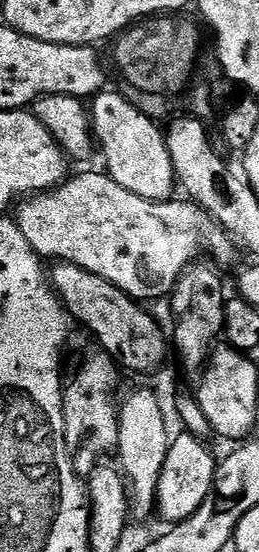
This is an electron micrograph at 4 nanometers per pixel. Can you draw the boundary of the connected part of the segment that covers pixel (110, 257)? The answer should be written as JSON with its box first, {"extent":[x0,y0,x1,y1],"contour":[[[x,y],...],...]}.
{"extent":[16,172,233,300],"contour":[[[105,172],[72,178],[54,190],[24,199],[16,207],[17,226],[42,259],[70,262],[95,272],[95,276],[138,300],[172,295],[181,275],[202,257],[204,250],[213,254],[214,263],[232,260],[233,238],[197,202],[152,202],[127,192]]]}

